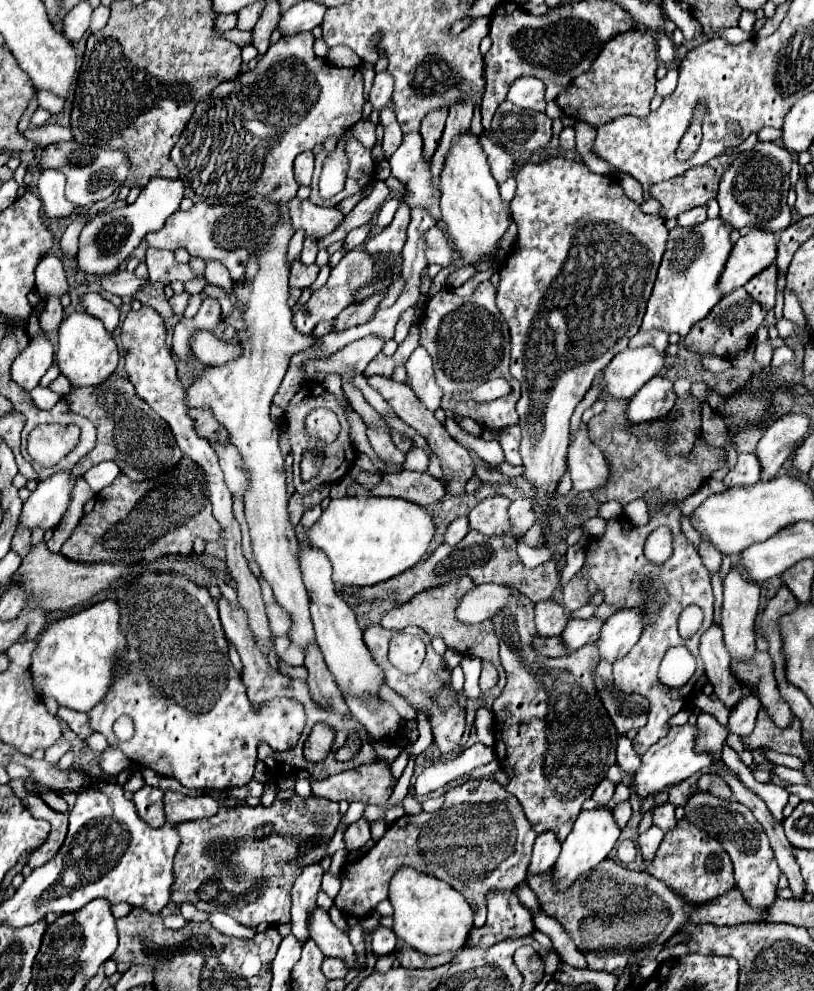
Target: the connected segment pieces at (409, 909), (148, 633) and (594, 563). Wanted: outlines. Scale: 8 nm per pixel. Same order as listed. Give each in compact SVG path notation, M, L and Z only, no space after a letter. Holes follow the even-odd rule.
M400 868L396 872L388 898L394 906L394 934L422 954L456 954L464 948L474 928L474 912L456 888L412 868Z
M142 572L136 580L124 582L116 588L116 602L120 604L120 626L128 638L126 658L130 670L122 672L108 696L88 712L92 728L102 732L110 746L120 748L138 766L176 778L186 788L206 790L246 786L254 774L256 746L260 742L270 744L274 750L290 750L296 746L306 722L304 706L292 698L274 698L266 702L260 712L252 708L242 678L228 658L228 642L218 620L218 604L210 598L206 588L196 586L184 576ZM122 714L130 716L136 728L134 736L126 742L118 740L112 730L112 724Z
M660 508L654 516L650 516L650 524L640 526L640 528L630 526L622 518L612 518L608 522L606 534L602 538L592 538L590 546L598 546L598 548L596 548L596 552L586 554L586 562L584 562L586 576L584 576L584 580L586 582L594 580L598 584L598 588L604 592L604 602L614 604L618 608L636 606L636 608L642 608L646 612L646 628L640 636L640 642L634 644L634 648L628 652L628 656L622 660L622 664L612 664L614 686L618 692L640 694L640 696L646 696L650 700L648 724L642 730L638 730L638 736L632 740L636 752L644 754L652 744L656 744L662 736L668 734L670 716L674 716L676 712L682 710L682 706L686 704L694 684L700 680L700 676L704 676L698 644L700 644L700 636L712 624L714 596L712 596L710 576L708 576L706 566L702 564L702 560L698 556L698 550L688 542L688 538L680 530L680 510L678 508L674 508L670 512L670 516L664 516L664 512ZM658 526L668 526L672 530L674 554L666 564L654 566L644 558L644 542L646 542L648 534L652 530L656 530ZM692 604L702 608L704 624L702 624L698 634L684 640L684 638L680 638L678 628L676 628L678 616L686 606L692 606ZM670 646L688 646L688 650L696 656L696 662L698 662L694 676L682 688L668 688L658 680L658 666L660 666L660 662L662 662L662 658Z

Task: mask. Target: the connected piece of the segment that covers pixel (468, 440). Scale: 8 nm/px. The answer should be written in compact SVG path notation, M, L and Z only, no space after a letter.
M448 418L448 420L444 422L444 428L446 428L446 432L448 432L460 446L464 446L466 450L474 450L484 462L494 464L494 466L498 466L498 464L504 462L502 448L500 448L500 444L498 444L496 440L494 440L494 442L486 442L486 440L482 440L482 438L472 436L472 434L468 434L466 430L462 430L462 428L458 426L458 422L452 420L452 418Z

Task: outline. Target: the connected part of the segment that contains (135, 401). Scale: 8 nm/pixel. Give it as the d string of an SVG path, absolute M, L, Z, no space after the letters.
M112 374L100 386L72 388L68 392L68 396L64 396L64 400L68 402L68 408L74 414L80 414L80 416L88 418L90 422L94 422L94 426L98 430L96 448L86 456L86 460L90 464L74 466L76 474L84 474L88 468L92 468L104 460L112 460L120 466L120 470L128 478L140 482L140 480L152 478L154 468L160 468L160 470L172 468L182 458L182 452L180 452L168 424L160 416L156 416L156 412L152 412L152 408L148 408L148 404L144 400L138 398L130 380L126 380L118 374Z

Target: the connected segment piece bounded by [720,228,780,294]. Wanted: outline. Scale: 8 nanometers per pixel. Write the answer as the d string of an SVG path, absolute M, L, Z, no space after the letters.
M754 228L752 232L742 236L734 244L728 264L724 266L724 272L720 276L722 294L728 294L734 288L744 286L750 278L754 278L770 264L774 264L778 240L780 240L778 232L768 232L760 228Z

